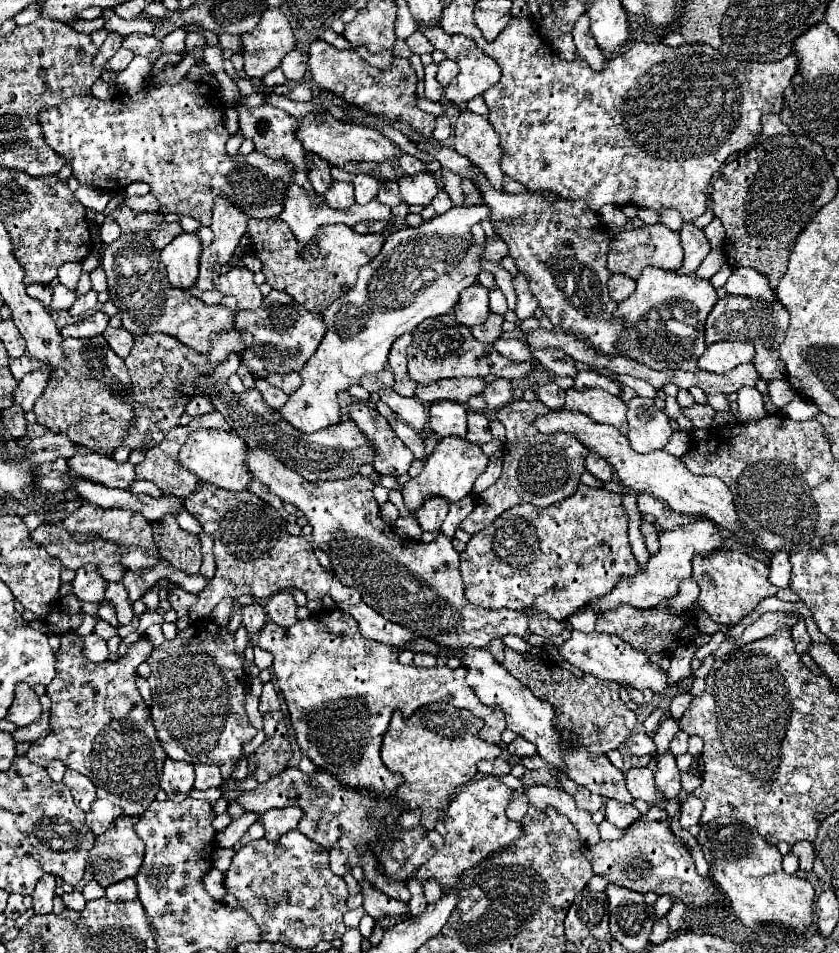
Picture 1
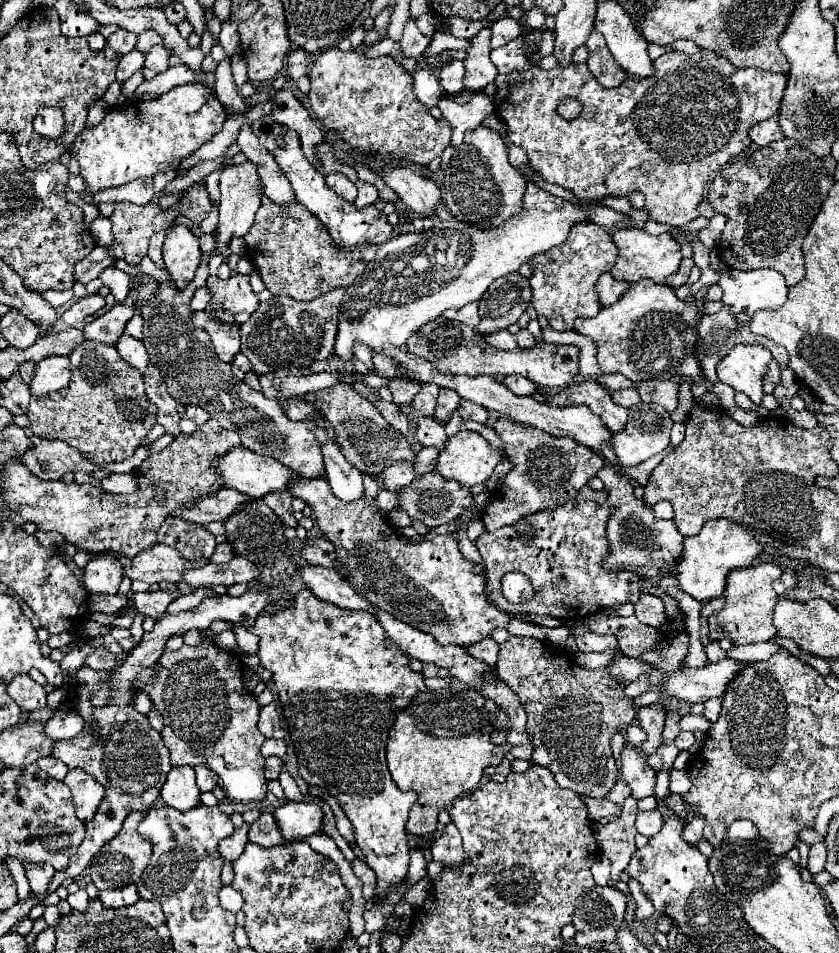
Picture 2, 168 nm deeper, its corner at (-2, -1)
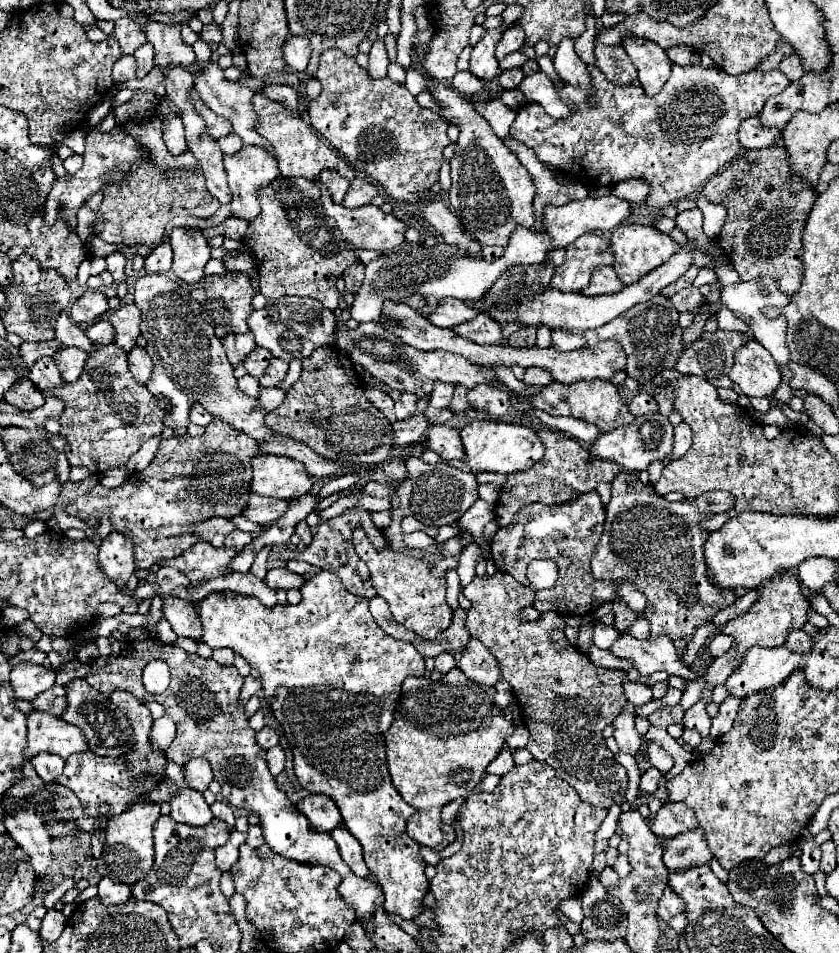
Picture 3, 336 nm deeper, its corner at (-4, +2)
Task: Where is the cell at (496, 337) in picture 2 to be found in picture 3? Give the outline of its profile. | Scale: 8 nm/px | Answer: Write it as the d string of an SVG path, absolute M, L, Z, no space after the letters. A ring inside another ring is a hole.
M479 313L477 319L473 319L471 323L461 323L455 327L455 331L459 335L463 335L469 341L475 341L479 345L497 345L503 343L503 327L487 313Z

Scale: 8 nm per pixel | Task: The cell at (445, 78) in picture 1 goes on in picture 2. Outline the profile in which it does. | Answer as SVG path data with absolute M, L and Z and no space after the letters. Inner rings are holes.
M453 60L453 64L445 66L439 72L439 82L449 96L455 96L455 94L463 92L465 90L465 86L463 86L463 62Z

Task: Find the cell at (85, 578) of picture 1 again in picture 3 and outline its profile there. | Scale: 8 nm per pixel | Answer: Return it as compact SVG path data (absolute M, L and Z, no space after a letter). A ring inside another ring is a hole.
M115 531L109 533L99 547L99 571L121 589L135 571L131 539Z

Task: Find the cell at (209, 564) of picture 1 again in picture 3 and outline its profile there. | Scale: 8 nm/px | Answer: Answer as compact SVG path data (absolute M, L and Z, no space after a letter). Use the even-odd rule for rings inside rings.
M233 531L233 533L229 533L227 537L225 537L225 547L231 547L231 549L243 549L247 543L251 543L251 533L243 533L243 531Z

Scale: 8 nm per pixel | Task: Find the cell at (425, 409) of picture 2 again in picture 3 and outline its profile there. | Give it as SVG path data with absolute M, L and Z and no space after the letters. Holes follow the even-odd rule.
M419 397L417 399L417 411L411 417L397 421L393 425L395 445L409 445L409 443L415 443L417 439L421 439L425 435L425 431L431 425L423 413L427 409L427 405L429 405L429 397Z

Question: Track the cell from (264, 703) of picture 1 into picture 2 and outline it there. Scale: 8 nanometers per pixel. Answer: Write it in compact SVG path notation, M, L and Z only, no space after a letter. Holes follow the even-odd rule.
M269 704L261 710L261 718L259 718L259 732L265 738L283 738L283 728L281 728L281 720L277 714L275 704Z

